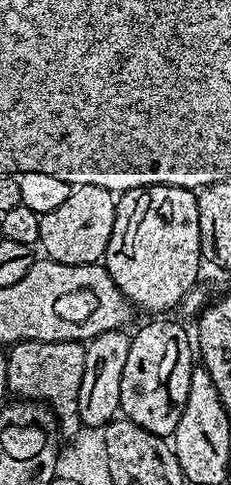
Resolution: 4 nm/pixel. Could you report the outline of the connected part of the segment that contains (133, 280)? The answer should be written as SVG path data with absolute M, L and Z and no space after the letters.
M151 185L150 187L142 187L141 189L130 189L127 193L119 194L116 202L116 218L114 219L113 234L110 235L109 245L102 258L102 264L108 270L110 279L114 279L114 283L118 287L118 291L122 291L122 295L137 310L149 309L152 315L164 315L167 309L172 309L183 302L184 296L192 289L197 288L200 277L200 265L202 266L202 258L200 255L200 236L198 235L198 203L196 202L196 193L190 189L182 187L174 187L173 185Z

